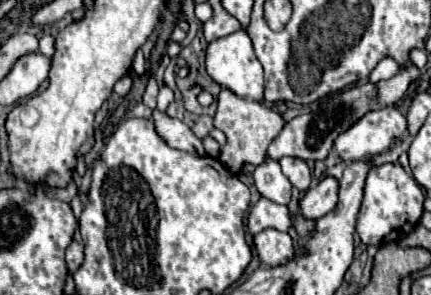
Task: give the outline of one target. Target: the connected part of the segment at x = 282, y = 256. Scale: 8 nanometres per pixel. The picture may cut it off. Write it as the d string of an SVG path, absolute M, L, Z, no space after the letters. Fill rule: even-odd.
M264 229L254 235L254 247L266 267L284 265L294 257L294 245L290 235L276 229Z

